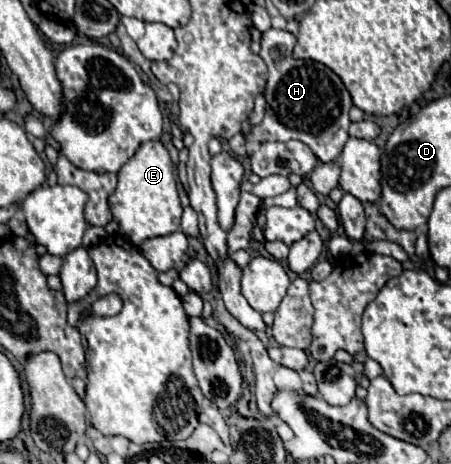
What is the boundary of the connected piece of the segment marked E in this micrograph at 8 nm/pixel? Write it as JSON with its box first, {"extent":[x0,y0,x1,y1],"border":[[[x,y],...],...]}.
{"extent":[110,141,182,245],"border":[[[146,141],[134,153],[134,157],[118,171],[118,187],[110,197],[112,215],[118,219],[120,235],[124,235],[132,245],[142,245],[144,239],[168,235],[180,229],[182,205],[178,197],[178,179],[174,173],[174,163],[162,141]]]}

